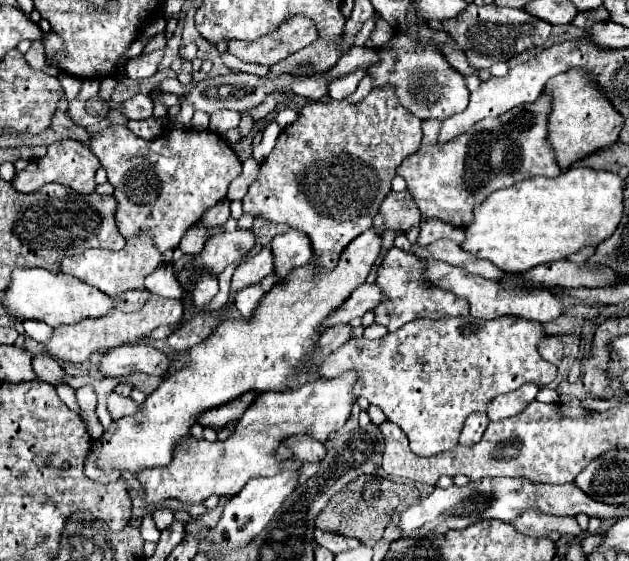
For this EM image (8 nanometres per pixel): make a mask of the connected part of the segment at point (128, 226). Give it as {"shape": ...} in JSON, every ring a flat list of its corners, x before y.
{"shape":[[113,125,109,129,103,129,91,137,89,149,99,157,103,169,107,171,109,183,115,187,115,199,119,201,115,219,117,219,117,229,119,233,129,239,129,237,139,237,147,235,153,239,155,247,159,251,169,251,179,245,183,233,193,227,203,213,217,205,219,201,225,199,229,183,241,173,241,161,233,153,233,149,215,133,211,131,195,131,189,129,171,129,171,139,165,135,145,141,135,137,127,127]]}

